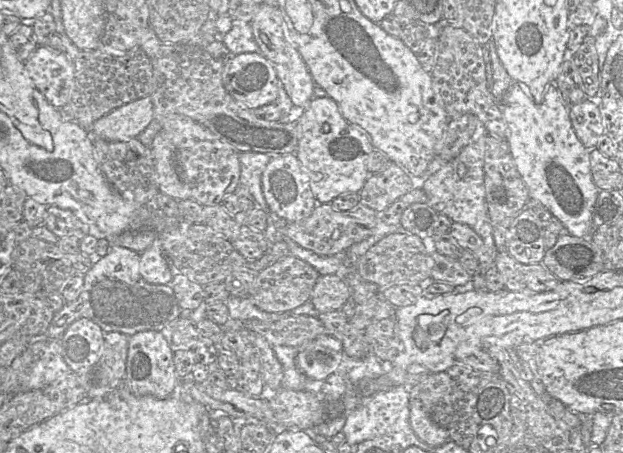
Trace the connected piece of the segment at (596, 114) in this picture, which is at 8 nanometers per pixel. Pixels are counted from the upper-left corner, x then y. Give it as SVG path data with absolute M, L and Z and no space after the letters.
M589 99L569 107L569 117L576 136L587 150L595 149L600 137L606 133L599 108Z

